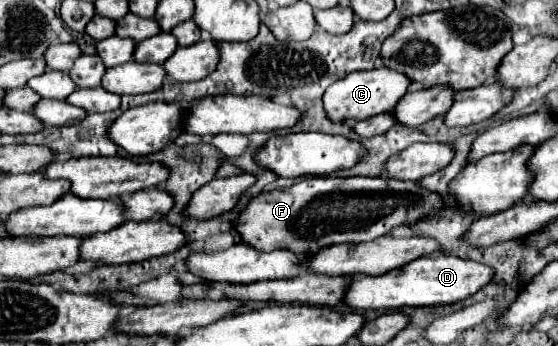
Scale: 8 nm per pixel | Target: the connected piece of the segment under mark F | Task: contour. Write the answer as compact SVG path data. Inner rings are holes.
M306 177L288 189L262 191L232 221L242 243L258 251L288 249L316 253L336 243L364 243L386 235L396 225L412 225L438 211L442 199L414 181L386 177Z

